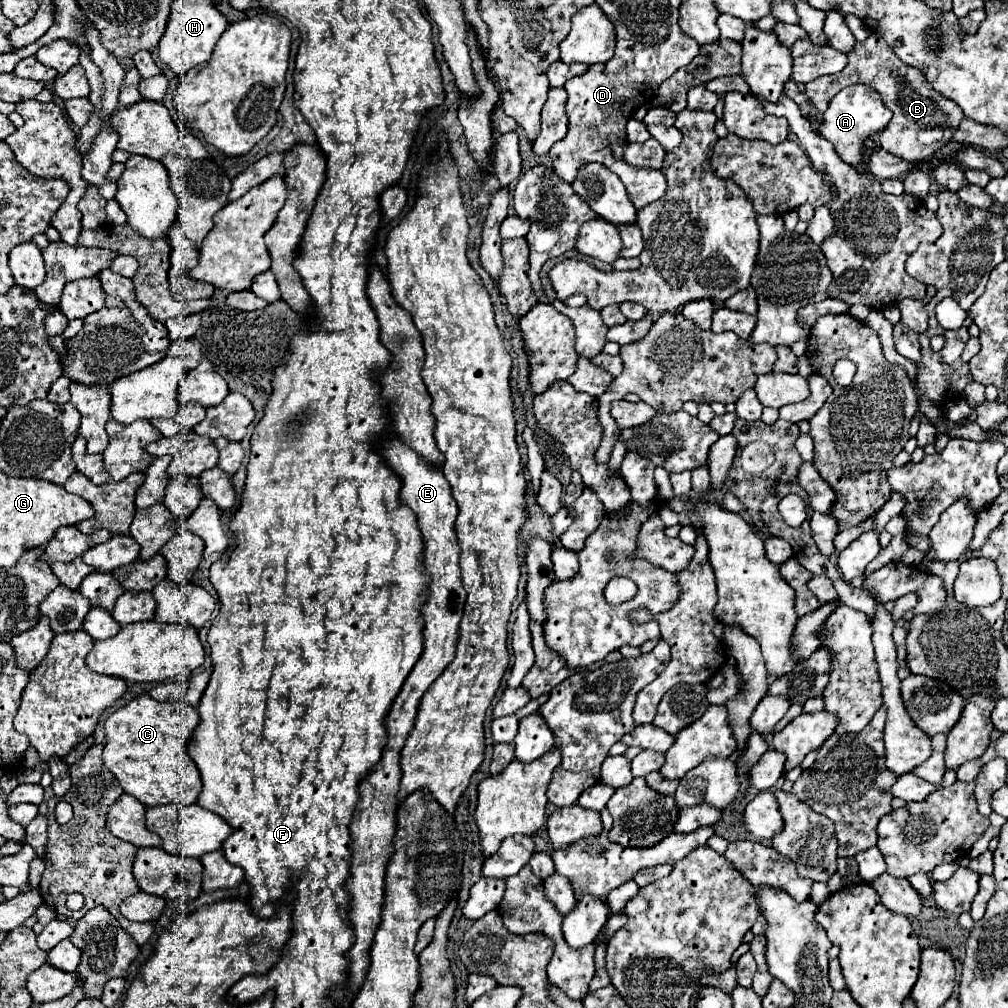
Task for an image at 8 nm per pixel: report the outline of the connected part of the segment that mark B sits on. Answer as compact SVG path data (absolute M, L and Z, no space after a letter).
M873 33L865 41L857 43L851 49L851 53L847 53L847 57L849 63L841 73L817 77L815 81L809 81L805 85L805 93L809 101L817 107L817 111L823 113L829 107L831 99L843 87L853 83L863 83L875 89L881 95L883 103L893 113L893 119L879 135L879 143L885 151L903 157L907 161L921 161L921 159L931 159L935 151L939 151L953 139L953 133L959 129L959 123L963 119L963 111L959 109L959 105L955 105L955 101L947 101L943 95L937 95L935 89L931 89L931 85L923 77L923 73L903 63L893 53L893 49L883 41L883 37Z

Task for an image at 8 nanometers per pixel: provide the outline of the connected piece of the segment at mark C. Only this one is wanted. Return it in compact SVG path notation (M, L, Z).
M141 695L107 717L103 763L115 775L125 793L133 795L145 807L167 803L191 805L201 793L201 775L187 753L187 743L199 721L201 717L197 709L187 703L159 703L149 695Z

